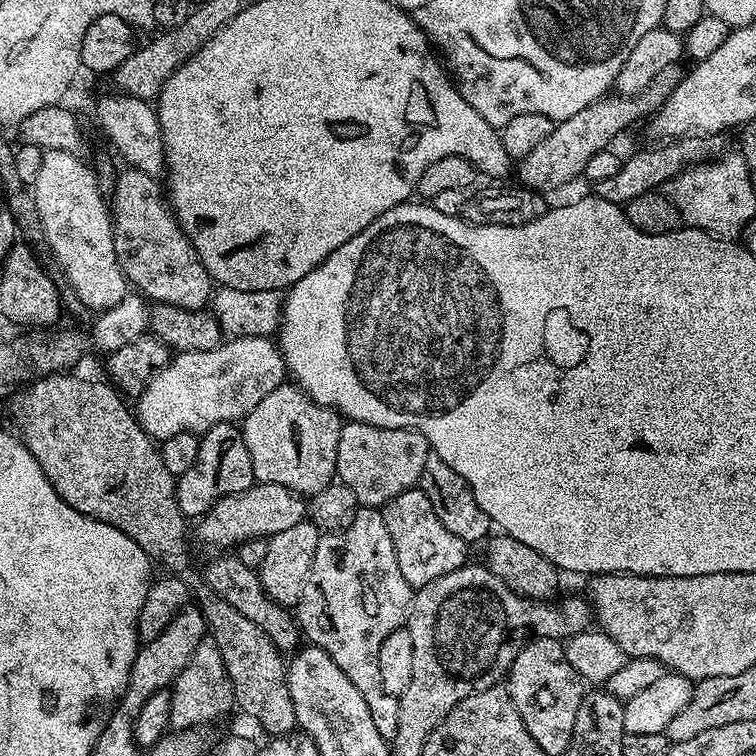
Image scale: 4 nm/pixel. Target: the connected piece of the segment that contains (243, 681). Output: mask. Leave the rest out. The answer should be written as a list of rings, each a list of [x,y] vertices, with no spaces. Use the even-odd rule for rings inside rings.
[[[191,571],[185,579],[185,584],[192,593],[195,605],[204,615],[211,635],[217,642],[222,654],[225,668],[234,688],[235,703],[254,719],[260,721],[261,726],[272,736],[289,735],[296,727],[296,715],[294,714],[293,700],[289,696],[287,665],[280,650],[274,647],[267,638],[264,631],[246,615],[239,613],[237,609],[226,602],[217,594],[208,583],[204,581],[203,575],[197,571]]]

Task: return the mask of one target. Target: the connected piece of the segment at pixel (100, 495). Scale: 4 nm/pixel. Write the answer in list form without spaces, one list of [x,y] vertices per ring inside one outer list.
[[[44,374],[36,378],[40,380],[34,381],[29,388],[13,394],[8,412],[12,415],[11,427],[15,435],[20,437],[30,454],[34,454],[50,486],[54,486],[59,496],[74,510],[122,530],[122,534],[134,538],[134,542],[142,546],[149,558],[161,556],[166,560],[169,573],[187,573],[190,566],[180,545],[186,517],[178,506],[176,480],[170,470],[162,466],[159,447],[141,428],[133,409],[124,405],[125,397],[111,383],[103,379],[83,380],[72,375],[76,374]]]

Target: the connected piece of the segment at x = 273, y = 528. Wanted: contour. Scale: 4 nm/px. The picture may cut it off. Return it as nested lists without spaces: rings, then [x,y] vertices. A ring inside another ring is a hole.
[[[256,482],[244,492],[217,500],[212,511],[199,521],[200,536],[210,547],[220,548],[216,550],[232,550],[245,540],[270,538],[282,530],[290,530],[290,526],[298,526],[306,518],[304,504],[305,497],[286,486]]]

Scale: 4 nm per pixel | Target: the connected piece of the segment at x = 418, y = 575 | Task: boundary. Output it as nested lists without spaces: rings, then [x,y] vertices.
[[[419,487],[411,488],[408,492],[398,494],[389,504],[383,505],[384,521],[386,530],[390,530],[390,542],[394,542],[394,554],[398,557],[398,567],[402,570],[402,578],[412,589],[418,589],[434,582],[434,578],[442,578],[442,574],[450,574],[456,568],[465,567],[468,556],[469,545],[450,530],[440,521],[438,514],[434,514],[434,506],[430,506],[430,498],[420,491]]]

